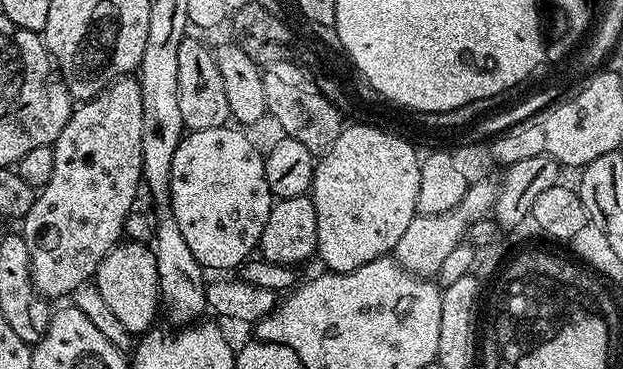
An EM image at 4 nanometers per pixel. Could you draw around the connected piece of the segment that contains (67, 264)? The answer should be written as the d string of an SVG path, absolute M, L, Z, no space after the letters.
M124 76L116 80L113 84L109 84L96 98L88 98L80 101L74 107L69 116L69 120L65 124L65 128L61 128L61 136L57 136L57 140L53 143L53 176L49 176L49 184L42 187L35 195L35 203L33 208L29 208L29 212L21 220L21 233L25 244L29 244L29 264L31 265L31 285L38 293L42 294L48 300L56 300L55 298L65 299L75 293L75 290L90 283L95 277L97 268L101 264L101 260L105 260L105 256L113 247L119 245L124 237L123 222L130 216L132 210L136 209L137 202L135 197L138 196L139 190L141 194L141 183L143 181L143 153L141 152L141 84L138 77Z

